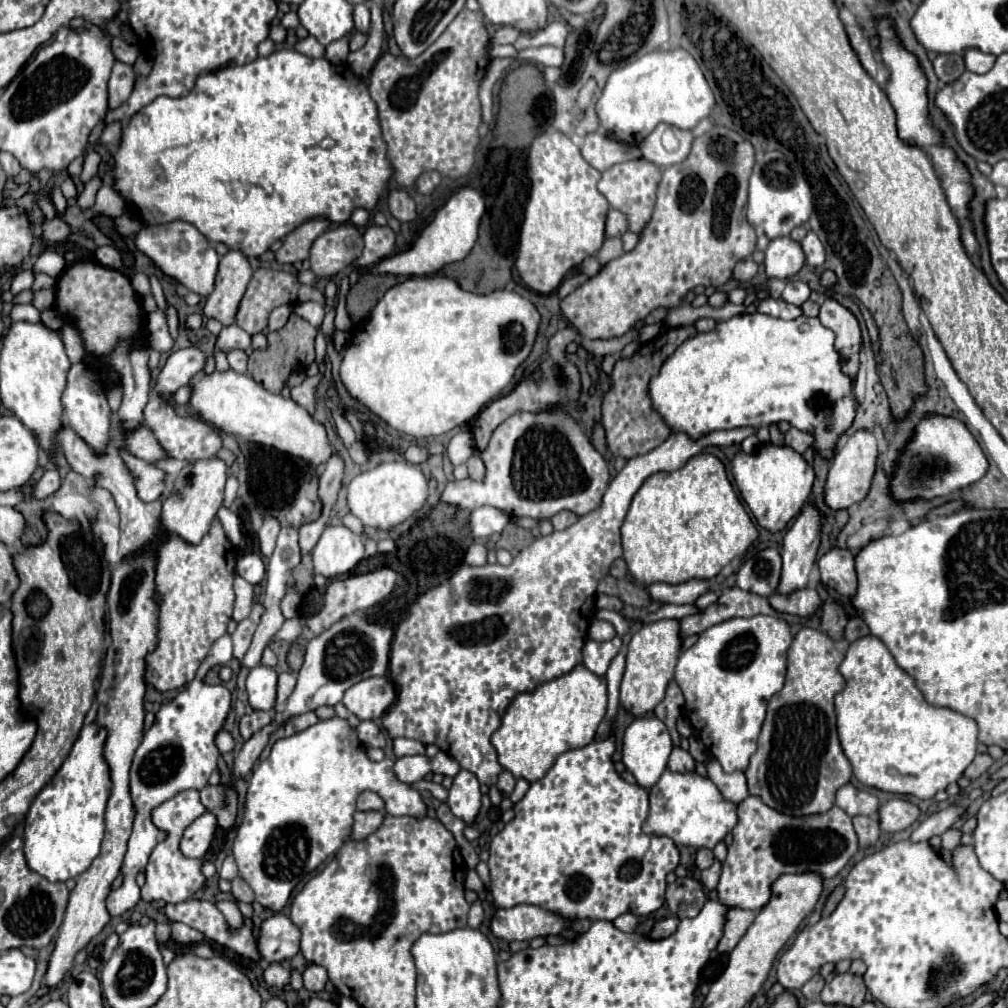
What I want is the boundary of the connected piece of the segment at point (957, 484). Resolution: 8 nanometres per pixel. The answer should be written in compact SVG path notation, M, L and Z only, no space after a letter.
M929 413L917 423L913 435L897 457L895 469L889 479L889 495L899 503L949 497L977 483L987 473L987 469L989 461L983 449L963 421L947 415Z

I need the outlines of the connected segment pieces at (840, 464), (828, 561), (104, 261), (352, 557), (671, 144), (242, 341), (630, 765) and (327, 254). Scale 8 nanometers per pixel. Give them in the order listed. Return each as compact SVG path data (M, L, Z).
M857 431L855 435L843 441L843 447L833 455L827 481L825 481L825 505L831 509L849 509L859 503L871 485L871 477L875 473L877 461L877 439L869 431Z
M835 547L825 553L817 563L821 571L821 581L849 599L853 599L857 593L857 573L853 559L855 557L849 553L849 549Z
M97 247L95 249L95 259L103 265L103 267L111 267L111 269L121 269L121 255L115 247Z
M329 525L311 555L315 573L333 579L349 573L363 559L363 539L343 525Z
M661 123L649 137L639 145L643 157L659 167L669 167L687 159L691 151L693 135L691 131L675 129L667 123Z
M239 325L223 327L223 331L217 337L217 347L223 351L247 349L249 345L251 345L251 335L245 329L239 329Z
M637 717L623 735L623 763L635 775L641 787L649 789L655 785L655 781L659 781L661 773L667 769L667 759L671 751L673 751L671 735L665 723L657 717Z
M341 223L329 227L311 245L311 271L319 277L333 277L353 261L357 261L363 251L363 237L359 229L351 223Z

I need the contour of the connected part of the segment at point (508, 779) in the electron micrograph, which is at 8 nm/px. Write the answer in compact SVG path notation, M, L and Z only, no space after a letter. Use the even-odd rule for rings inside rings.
M503 771L503 773L499 775L499 781L497 781L497 789L499 789L501 793L509 795L509 793L513 791L513 787L515 787L515 777L513 777L509 771Z

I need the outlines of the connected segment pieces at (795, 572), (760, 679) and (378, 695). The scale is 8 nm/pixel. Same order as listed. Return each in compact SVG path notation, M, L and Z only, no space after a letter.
M807 503L783 539L783 571L777 593L787 595L807 587L809 573L817 559L821 519L817 509Z
M755 615L749 619L729 619L719 625L709 627L699 635L699 641L685 649L675 667L675 681L685 695L685 713L699 733L701 741L707 745L709 753L721 763L725 773L745 771L749 757L757 749L757 739L761 725L765 721L769 699L783 687L785 667L787 667L787 649L791 645L789 625L779 617Z
M371 677L355 683L343 695L345 707L363 719L379 719L395 701L395 685L383 677Z

